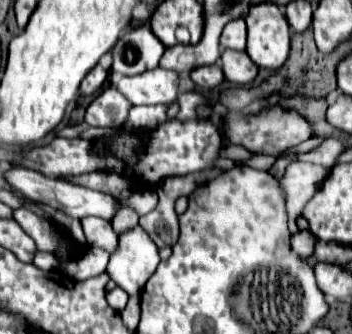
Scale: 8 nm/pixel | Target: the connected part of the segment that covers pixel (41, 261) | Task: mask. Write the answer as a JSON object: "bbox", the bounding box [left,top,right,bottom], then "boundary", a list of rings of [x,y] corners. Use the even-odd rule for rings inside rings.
{"bbox":[33,250,57,270],"boundary":[[[37,250],[37,252],[35,252],[35,258],[33,258],[33,264],[35,264],[35,266],[39,266],[41,270],[53,270],[53,268],[57,266],[57,260],[55,260],[55,256],[53,256],[53,254]]]}

